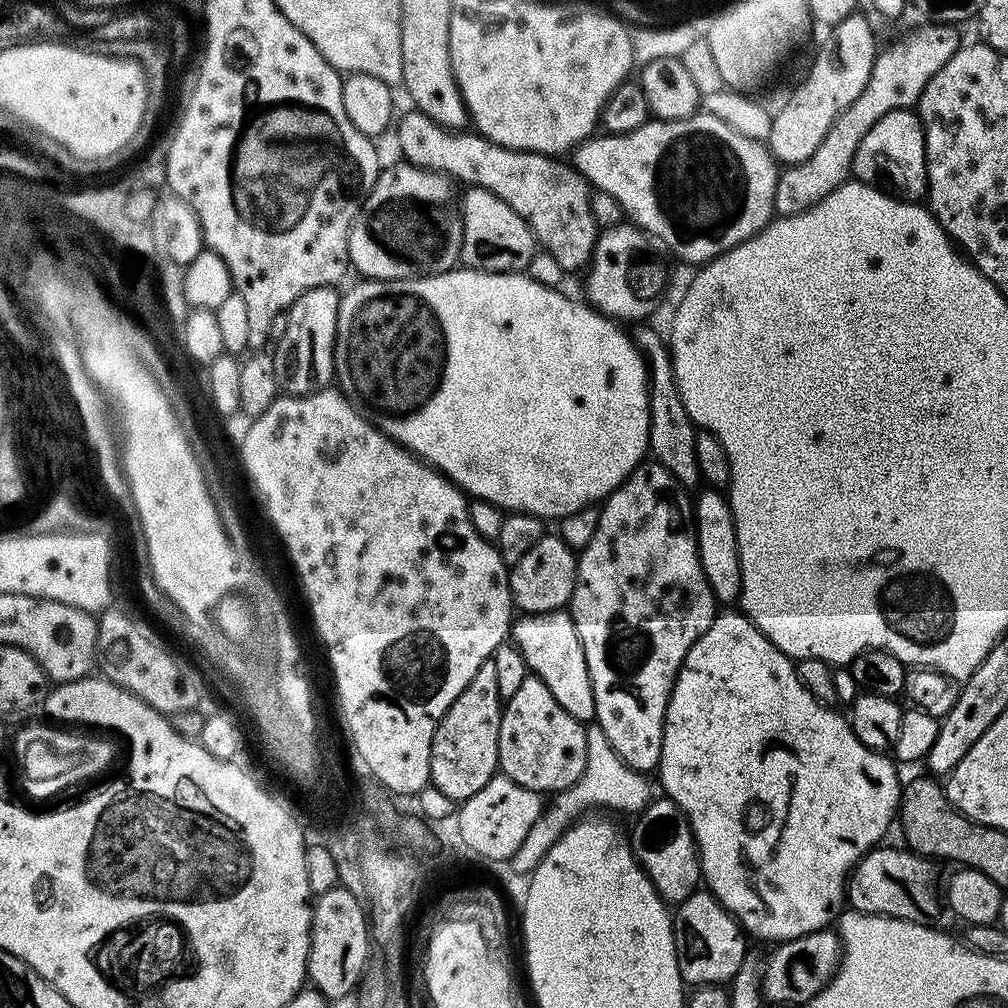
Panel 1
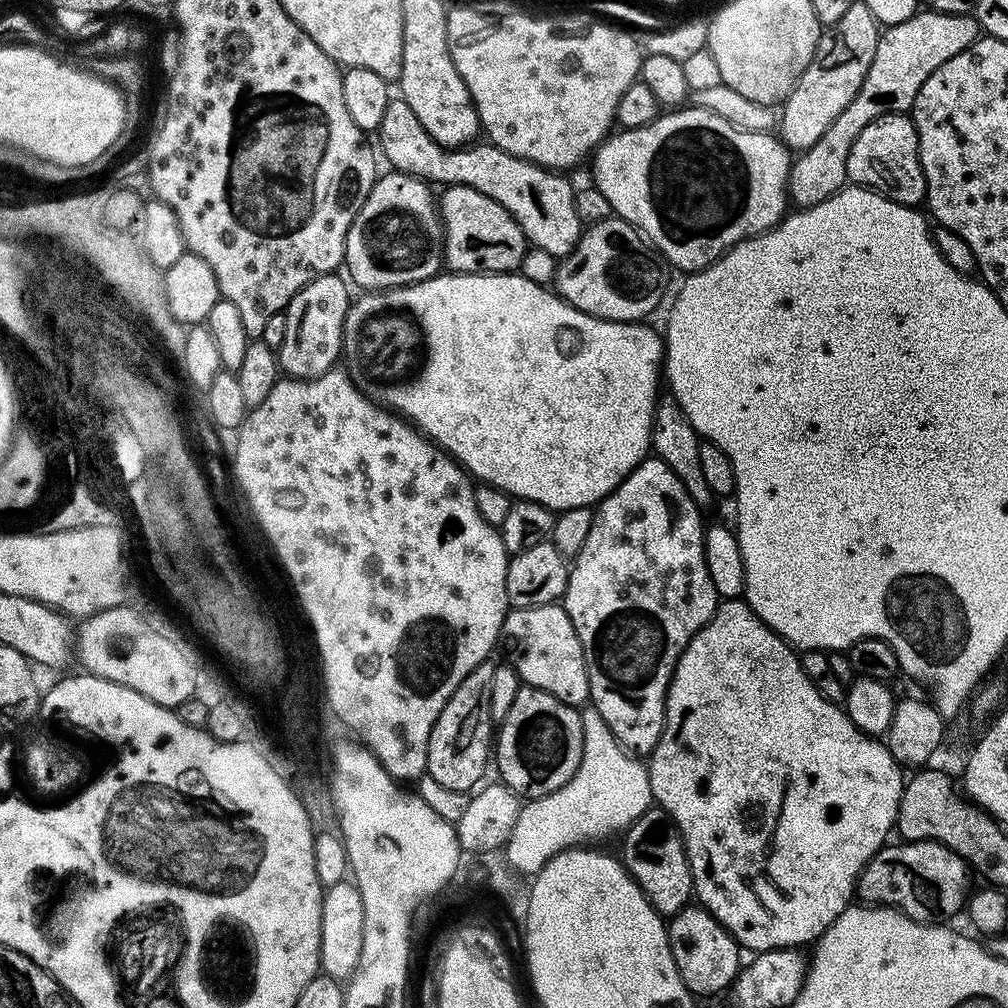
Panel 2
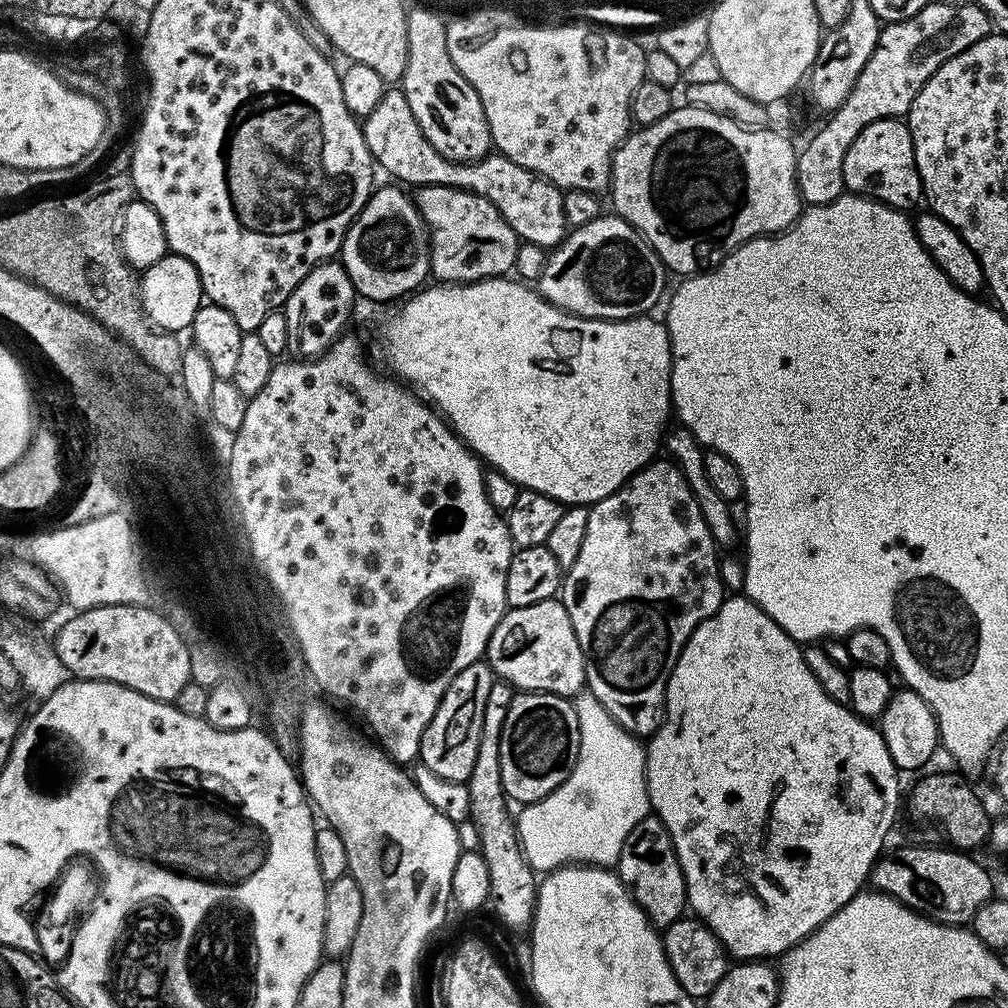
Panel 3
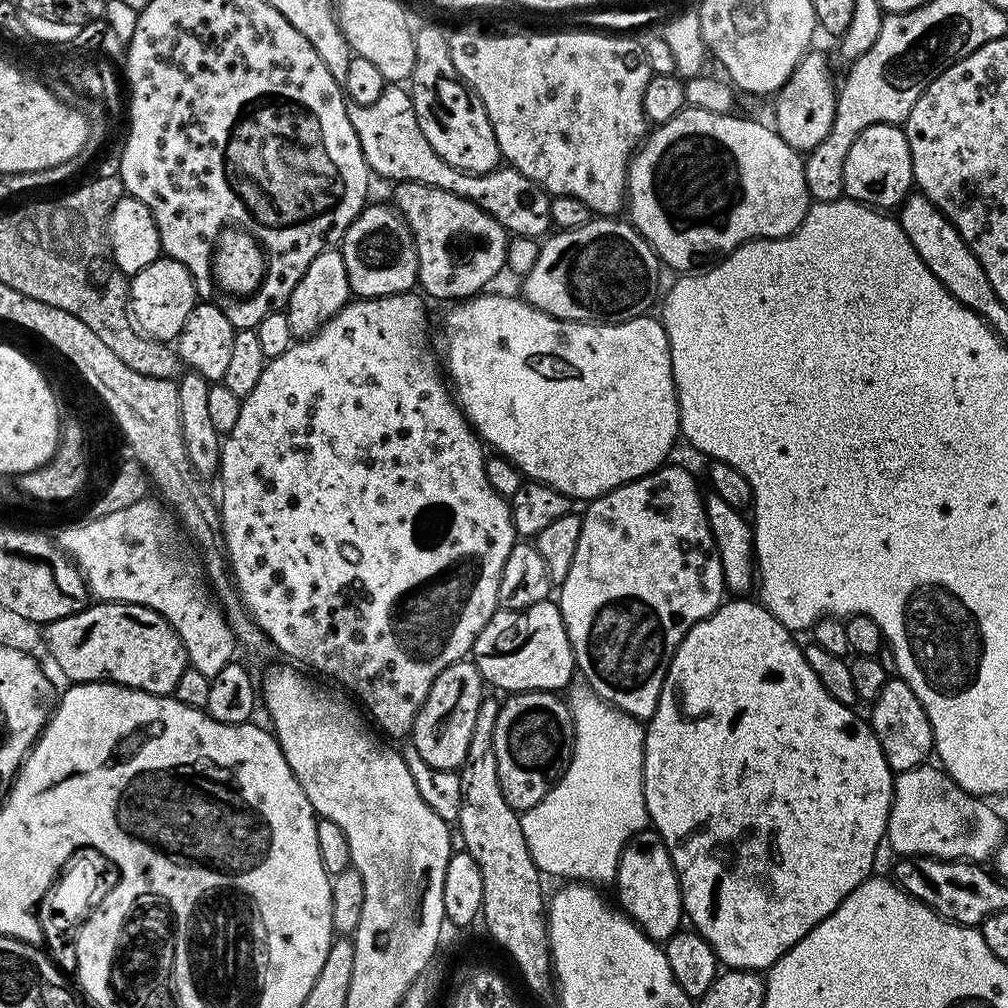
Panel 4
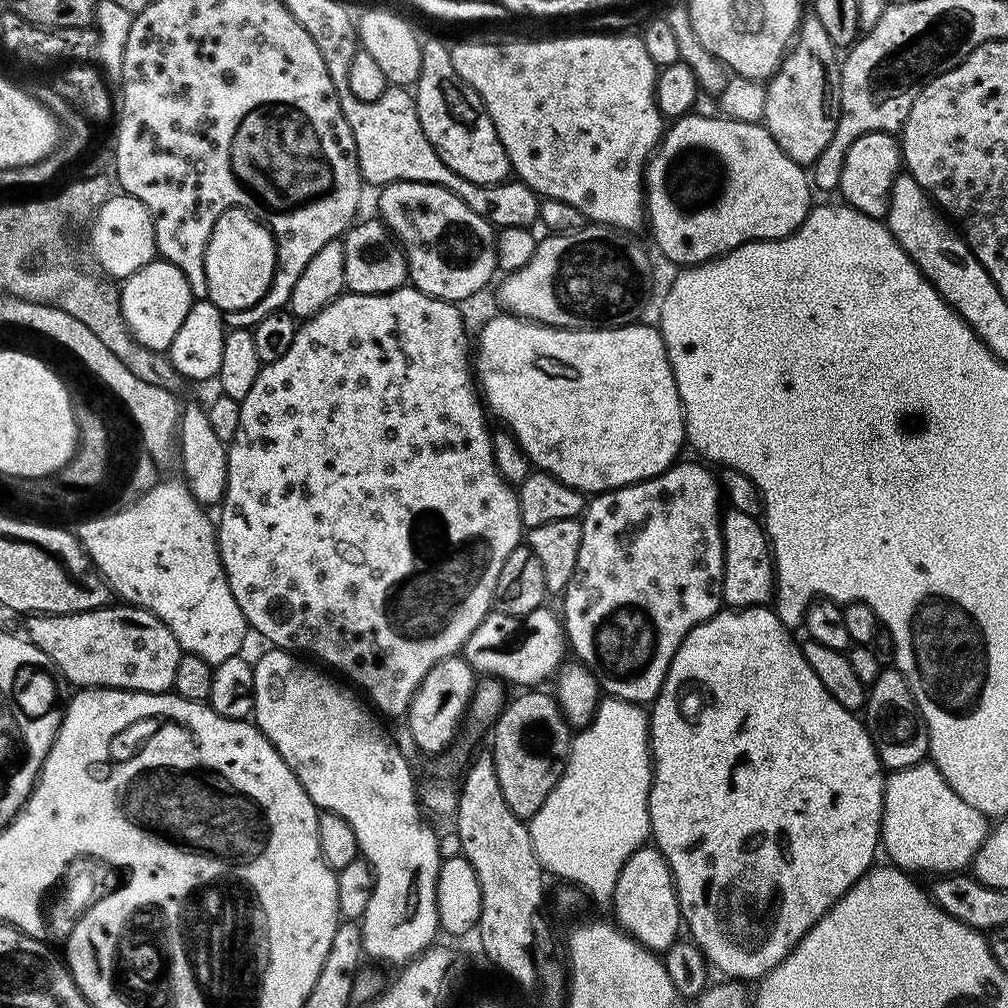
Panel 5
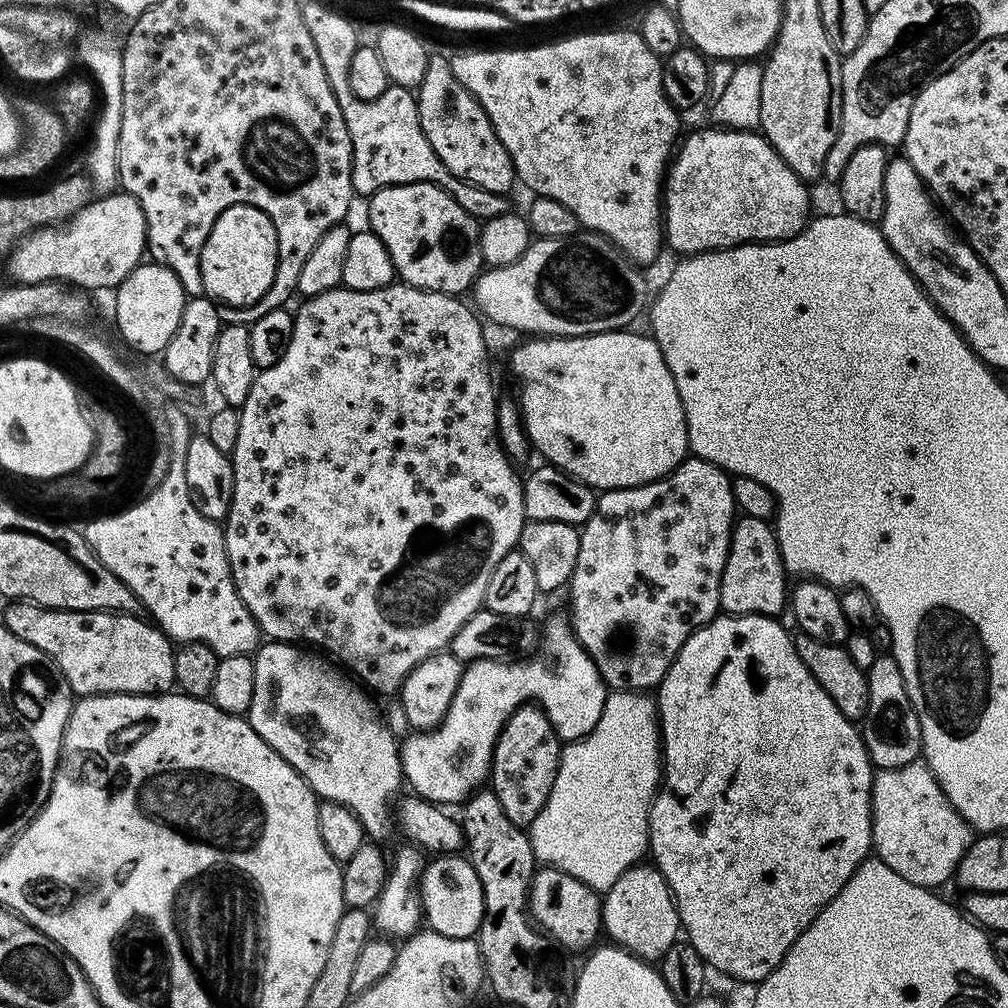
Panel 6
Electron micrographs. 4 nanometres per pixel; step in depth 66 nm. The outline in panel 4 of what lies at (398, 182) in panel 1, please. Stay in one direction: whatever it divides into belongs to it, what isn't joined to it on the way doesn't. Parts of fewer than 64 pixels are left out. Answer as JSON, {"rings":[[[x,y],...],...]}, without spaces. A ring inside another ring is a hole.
{"rings":[[[369,203],[360,212],[360,216],[346,230],[342,241],[342,251],[346,262],[346,278],[352,287],[352,296],[373,300],[379,296],[393,296],[403,292],[413,291],[418,281],[418,250],[414,246],[412,231],[409,230],[404,217],[395,207],[384,204]]]}

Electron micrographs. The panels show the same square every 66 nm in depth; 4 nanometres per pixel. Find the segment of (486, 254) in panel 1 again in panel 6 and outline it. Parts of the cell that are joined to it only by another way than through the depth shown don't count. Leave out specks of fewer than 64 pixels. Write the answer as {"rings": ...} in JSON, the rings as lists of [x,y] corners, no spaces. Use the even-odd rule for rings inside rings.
{"rings":[[[391,184],[388,188],[379,188],[373,196],[367,197],[366,204],[368,204],[367,227],[384,243],[386,250],[390,250],[390,258],[396,267],[396,275],[403,283],[410,285],[411,288],[421,288],[431,292],[444,292],[448,296],[467,293],[475,285],[476,277],[480,275],[485,267],[485,262],[482,258],[482,246],[480,245],[481,221],[475,220],[470,214],[466,214],[466,210],[462,210],[462,206],[458,206],[458,202],[453,196],[446,194],[446,190],[442,190],[433,184]]]}

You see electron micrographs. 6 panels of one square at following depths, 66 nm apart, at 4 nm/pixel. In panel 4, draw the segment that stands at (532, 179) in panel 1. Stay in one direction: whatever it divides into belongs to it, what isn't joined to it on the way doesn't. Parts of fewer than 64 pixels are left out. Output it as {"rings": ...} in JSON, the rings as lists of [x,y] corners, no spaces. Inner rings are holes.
{"rings":[[[385,87],[382,98],[378,98],[378,102],[370,102],[370,106],[349,103],[348,117],[354,126],[354,134],[358,134],[358,142],[362,146],[362,154],[369,169],[375,175],[377,172],[382,179],[429,184],[450,194],[473,200],[512,236],[540,238],[552,228],[549,193],[539,188],[530,178],[526,178],[526,174],[522,174],[517,168],[501,166],[493,172],[475,176],[442,162],[442,158],[434,154],[430,142],[426,142],[422,126],[418,126],[414,102],[407,87]]]}

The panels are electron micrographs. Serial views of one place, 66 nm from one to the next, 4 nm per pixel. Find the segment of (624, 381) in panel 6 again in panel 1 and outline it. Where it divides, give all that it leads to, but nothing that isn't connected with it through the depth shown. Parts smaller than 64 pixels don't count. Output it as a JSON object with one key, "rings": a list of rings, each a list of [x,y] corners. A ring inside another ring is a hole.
{"rings":[[[457,267],[450,272],[443,272],[437,276],[415,276],[409,280],[370,280],[367,278],[357,279],[357,284],[347,293],[341,295],[340,305],[338,306],[338,326],[336,327],[336,341],[334,342],[334,373],[335,383],[339,391],[343,392],[349,400],[359,401],[363,415],[375,424],[381,432],[385,432],[389,438],[395,440],[397,444],[407,448],[413,456],[419,456],[425,464],[432,465],[438,472],[444,473],[461,492],[477,500],[490,502],[495,508],[507,510],[509,513],[525,512],[531,516],[547,518],[552,522],[559,521],[562,516],[574,514],[574,510],[582,510],[599,505],[608,499],[609,494],[615,488],[623,484],[624,479],[639,466],[640,463],[649,455],[648,450],[648,431],[650,430],[650,410],[648,409],[648,366],[644,362],[640,351],[633,344],[631,335],[627,331],[623,332],[619,323],[613,322],[609,317],[599,313],[595,308],[587,303],[575,304],[568,296],[563,296],[563,291],[555,288],[547,288],[538,282],[534,282],[527,274],[513,274],[511,272],[480,272],[476,268]]]}

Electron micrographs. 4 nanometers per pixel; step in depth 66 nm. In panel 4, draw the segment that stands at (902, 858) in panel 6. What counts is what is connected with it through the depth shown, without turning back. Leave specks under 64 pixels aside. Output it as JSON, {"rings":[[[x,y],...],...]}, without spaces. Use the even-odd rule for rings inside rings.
{"rings":[[[925,762],[919,768],[911,768],[899,773],[892,781],[892,805],[888,815],[887,847],[892,847],[897,857],[932,856],[936,860],[970,860],[988,862],[995,857],[1000,843],[1006,838],[1004,820],[991,808],[987,799],[969,796],[962,791],[943,767],[931,768]]]}

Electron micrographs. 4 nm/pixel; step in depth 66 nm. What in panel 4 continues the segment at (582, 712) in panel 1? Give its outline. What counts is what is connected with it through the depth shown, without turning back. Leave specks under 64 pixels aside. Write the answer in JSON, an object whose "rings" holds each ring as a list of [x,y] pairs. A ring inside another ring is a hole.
{"rings":[[[549,598],[522,610],[500,608],[482,626],[470,659],[482,674],[485,685],[501,688],[504,694],[517,692],[559,693],[573,683],[577,671],[576,655],[566,634],[560,605]]]}

